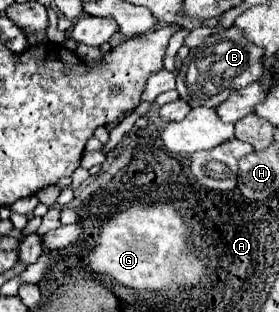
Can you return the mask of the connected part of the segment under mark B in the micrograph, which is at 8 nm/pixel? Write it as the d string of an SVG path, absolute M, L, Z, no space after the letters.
M237 26L225 34L211 34L199 46L191 48L189 56L177 74L177 92L191 106L217 108L231 92L257 82L263 74L263 48L255 46Z

